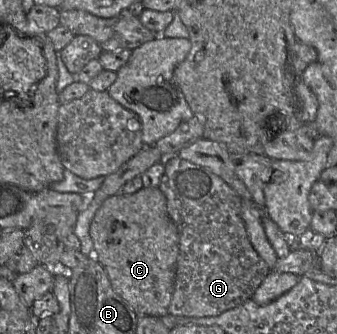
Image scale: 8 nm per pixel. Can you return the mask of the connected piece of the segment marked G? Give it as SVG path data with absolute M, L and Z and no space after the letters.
M177 155L166 156L164 174L158 189L165 195L167 212L179 232L175 285L169 314L184 317L210 317L233 309L249 299L271 272L254 249L241 217L241 198L222 178Z

